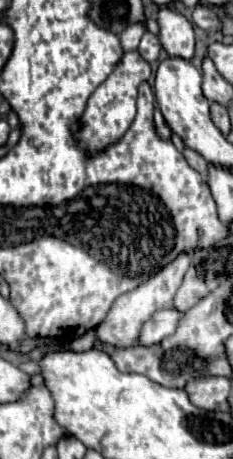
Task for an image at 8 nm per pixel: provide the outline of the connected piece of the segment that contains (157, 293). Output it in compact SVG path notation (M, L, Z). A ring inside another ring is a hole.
M183 252L179 254L171 264L167 264L163 270L159 270L153 278L149 278L149 282L143 282L141 286L137 286L137 290L131 290L129 294L123 294L121 298L117 298L107 314L107 318L95 328L97 332L97 338L103 342L103 344L109 344L109 346L115 346L115 348L127 348L127 346L133 346L137 342L137 334L143 326L145 320L149 320L153 316L153 312L165 308L177 288L181 286L183 282L183 276L185 276L185 270L189 268L189 262L191 262L191 254L189 252Z

